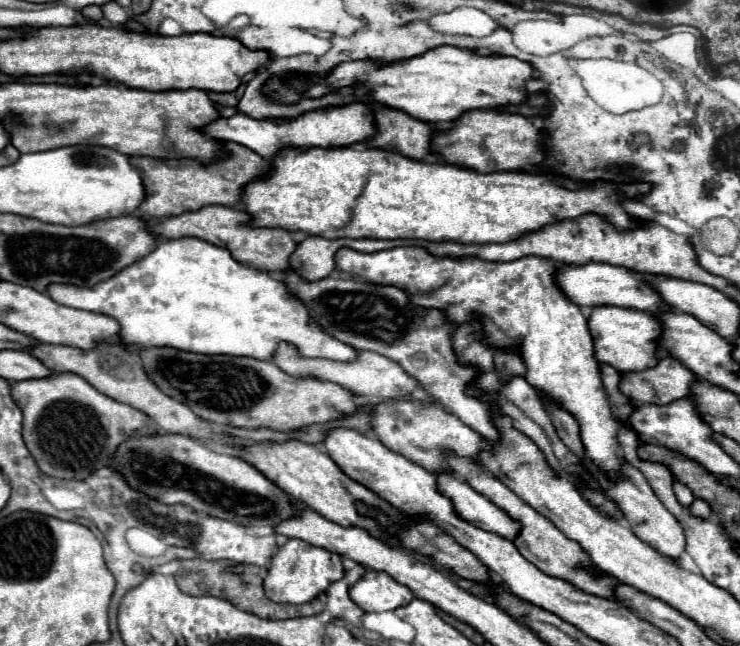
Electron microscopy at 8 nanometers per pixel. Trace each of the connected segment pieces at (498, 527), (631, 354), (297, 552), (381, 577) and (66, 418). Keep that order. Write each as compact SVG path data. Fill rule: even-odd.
M449 471L437 473L435 479L439 493L451 499L453 509L461 519L505 539L513 539L513 535L517 535L517 523L513 523L513 519L509 519L509 515L505 515L499 507L489 503L489 499L485 499L481 493L473 491L465 481L457 479Z
M599 305L591 309L587 317L587 325L595 345L595 359L599 363L607 363L619 373L643 371L655 363L655 349L659 349L657 335L661 335L661 325L653 315L637 309Z
M289 539L271 559L271 569L265 577L265 595L275 603L307 603L323 593L333 581L339 581L343 573L343 563L337 553L313 547L301 539Z
M369 569L355 585L351 585L349 597L363 611L393 611L407 605L413 599L413 593L409 587L397 583L389 573Z
M53 373L41 379L25 379L11 383L11 397L21 409L25 417L25 445L39 469L57 479L85 479L95 469L101 469L109 463L117 443L133 435L133 431L145 431L145 435L157 433L153 427L145 425L145 415L125 403L119 403L103 393L99 393L93 385L89 385L81 375L75 373Z

